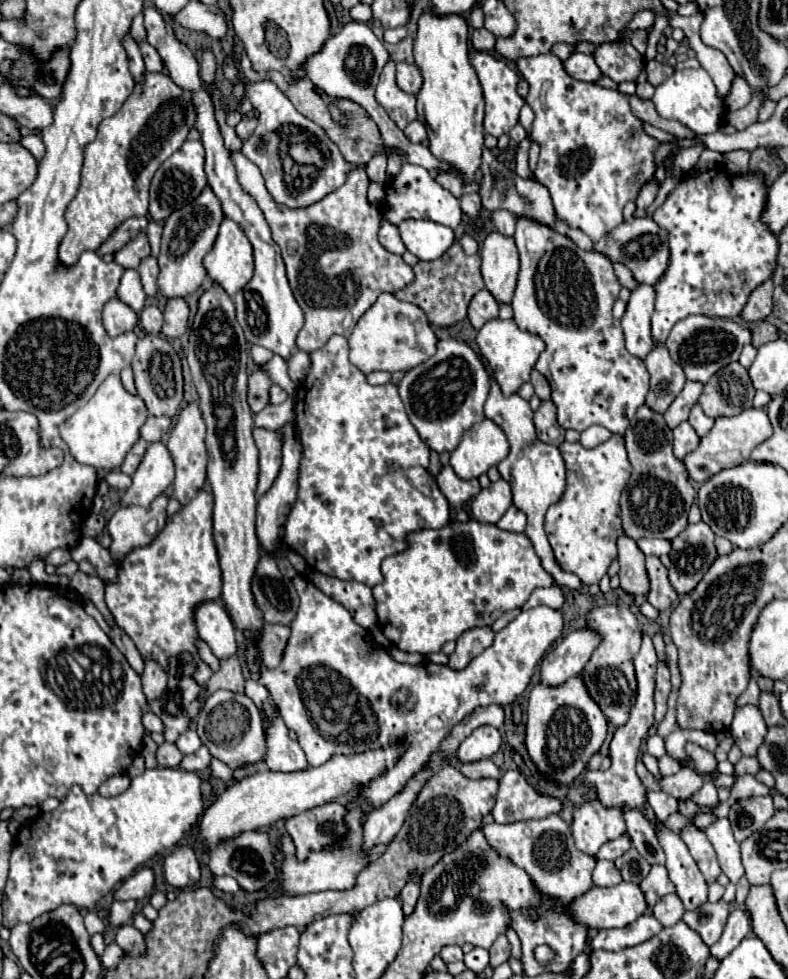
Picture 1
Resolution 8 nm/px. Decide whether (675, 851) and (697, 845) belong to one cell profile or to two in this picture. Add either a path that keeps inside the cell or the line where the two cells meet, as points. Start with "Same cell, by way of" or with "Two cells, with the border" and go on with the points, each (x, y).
Two cells, with the border (679, 834), (680, 839), (688, 847), (689, 854), (694, 858), (697, 870), (700, 870), (705, 882), (709, 886)

